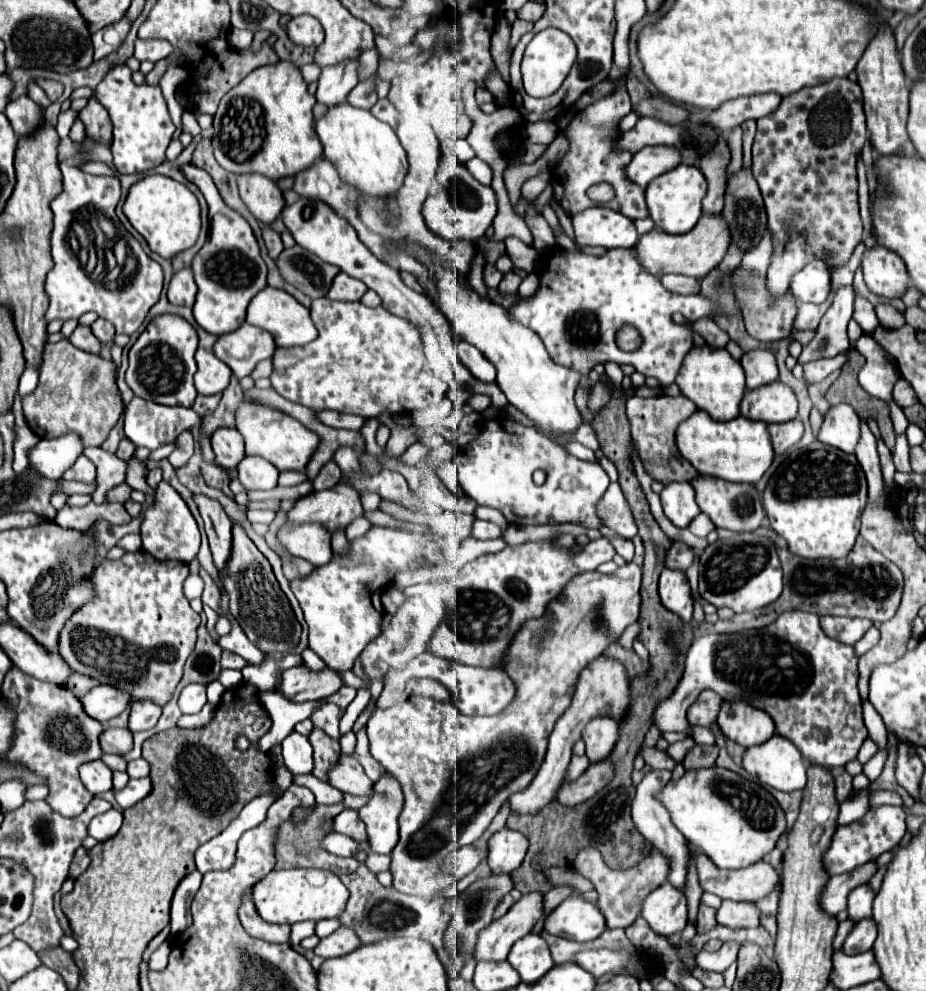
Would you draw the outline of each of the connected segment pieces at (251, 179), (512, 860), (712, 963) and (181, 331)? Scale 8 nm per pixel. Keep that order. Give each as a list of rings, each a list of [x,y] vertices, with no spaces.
[[[243,174],[237,178],[237,186],[245,206],[263,224],[271,224],[285,208],[281,190],[267,176]]]
[[[503,828],[495,832],[487,842],[491,872],[501,874],[501,872],[513,872],[515,868],[519,868],[525,858],[527,846],[529,846],[527,838],[517,830]]]
[[[699,952],[697,954],[697,958],[699,958],[699,966],[703,968],[703,970],[715,970],[715,972],[725,972],[729,966],[731,966],[731,954],[725,954],[725,952],[713,952],[713,954],[709,954],[709,952]]]
[[[173,314],[153,318],[129,350],[129,370],[127,370],[129,388],[135,392],[135,396],[141,396],[157,404],[191,408],[197,396],[197,390],[193,386],[193,374],[197,370],[193,358],[195,350],[197,350],[197,332],[187,320]]]

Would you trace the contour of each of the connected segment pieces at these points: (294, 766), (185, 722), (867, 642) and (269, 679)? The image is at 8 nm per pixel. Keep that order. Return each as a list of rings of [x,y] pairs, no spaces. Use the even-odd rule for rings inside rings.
[[[291,732],[281,742],[281,750],[283,750],[285,766],[293,774],[309,774],[313,770],[313,748],[305,736]]]
[[[207,704],[195,716],[181,716],[175,726],[179,726],[179,728],[201,728],[201,726],[205,726],[209,722],[209,718],[213,718],[213,710],[215,710],[215,706]]]
[[[873,626],[873,628],[853,646],[853,648],[855,648],[855,654],[857,654],[857,656],[863,656],[863,654],[865,654],[867,650],[871,650],[877,642],[879,642],[879,630]]]
[[[287,654],[283,660],[263,660],[259,666],[245,666],[241,672],[245,682],[253,684],[259,692],[263,692],[263,690],[275,690],[277,676],[283,670],[299,664],[301,664],[299,654]]]

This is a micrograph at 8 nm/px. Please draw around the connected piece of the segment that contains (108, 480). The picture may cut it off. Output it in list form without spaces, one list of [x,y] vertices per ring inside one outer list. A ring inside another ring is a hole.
[[[85,448],[83,454],[97,466],[97,490],[93,494],[93,502],[105,504],[105,492],[125,482],[127,464],[119,460],[115,454],[109,454],[101,448]]]

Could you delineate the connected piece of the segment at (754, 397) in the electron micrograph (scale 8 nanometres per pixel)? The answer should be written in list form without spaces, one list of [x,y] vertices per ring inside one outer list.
[[[771,382],[755,390],[747,390],[741,402],[741,414],[761,422],[789,422],[797,416],[797,398],[783,382]]]

